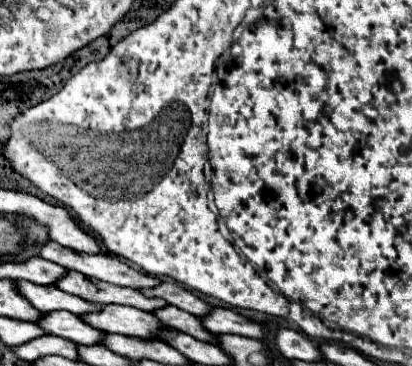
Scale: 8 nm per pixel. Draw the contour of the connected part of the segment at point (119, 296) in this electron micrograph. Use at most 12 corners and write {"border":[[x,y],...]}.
{"border":[[68,271],[54,285],[98,305],[118,303],[142,311],[166,301],[136,289]]}

